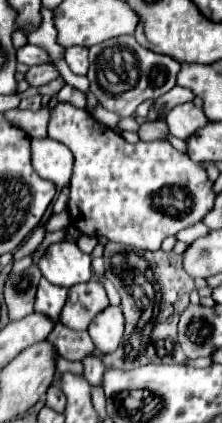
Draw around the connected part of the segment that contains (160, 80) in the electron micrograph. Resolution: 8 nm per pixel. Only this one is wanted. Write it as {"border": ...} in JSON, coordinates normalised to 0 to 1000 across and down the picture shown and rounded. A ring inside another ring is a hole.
{"border":[[[536,85],[482,99],[455,99],[437,109],[419,109],[419,118],[401,118],[401,194],[410,194],[410,213],[419,222],[446,232],[446,241],[518,265],[527,274],[599,274],[608,255],[653,241],[653,236],[707,236],[725,222],[761,217],[788,203],[797,175],[815,165],[815,151],[788,147],[761,132],[734,128],[689,128],[680,118],[653,118],[644,109],[617,104],[617,95],[599,85]],[[563,151],[608,151],[626,184],[608,189],[599,180],[581,180],[563,170]]]}

